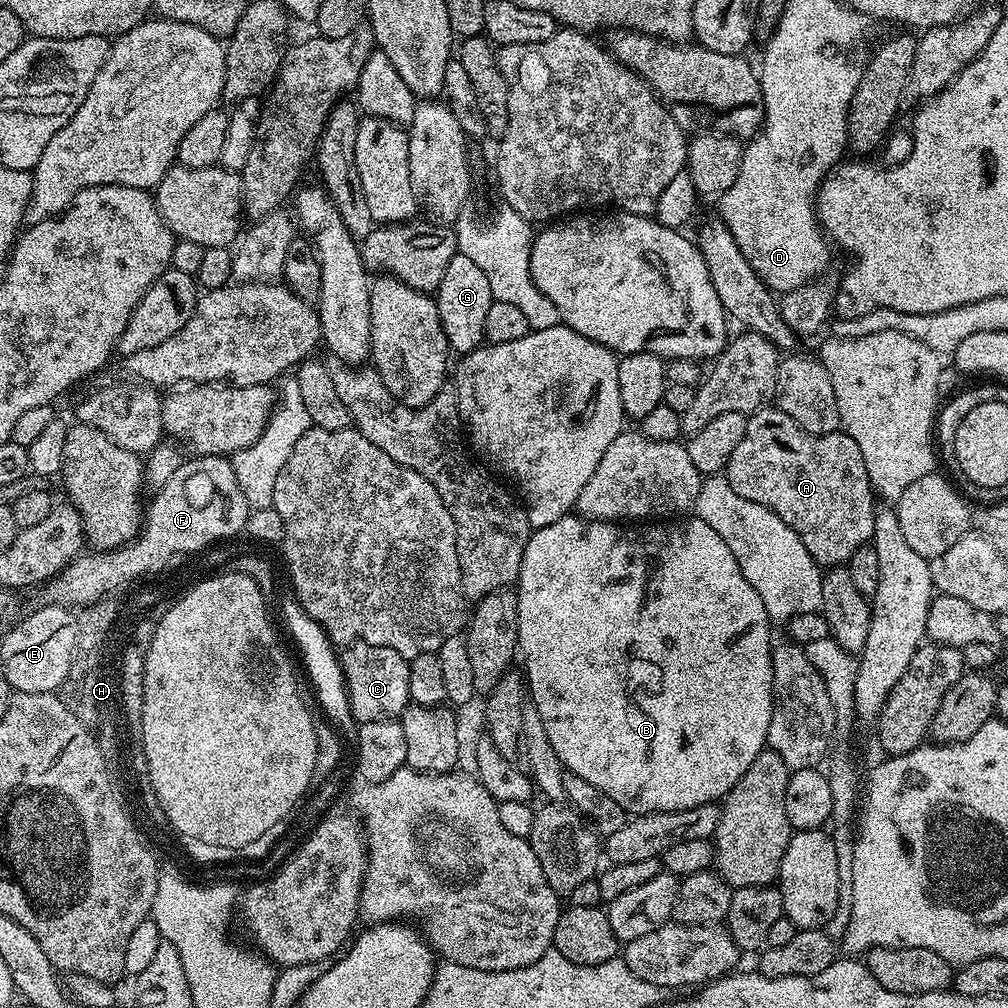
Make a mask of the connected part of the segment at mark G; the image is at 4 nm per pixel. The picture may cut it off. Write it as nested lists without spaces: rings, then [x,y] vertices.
[[[459,254],[450,258],[450,266],[446,266],[446,274],[434,293],[434,299],[438,306],[442,330],[446,334],[446,342],[453,353],[473,352],[485,343],[486,314],[493,299],[490,282],[486,282],[486,274],[482,274],[475,262],[470,262],[470,258]]]

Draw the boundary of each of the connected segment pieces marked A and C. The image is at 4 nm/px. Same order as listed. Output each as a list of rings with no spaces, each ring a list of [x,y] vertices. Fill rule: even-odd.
[[[775,406],[759,408],[748,416],[746,434],[742,434],[742,442],[738,442],[734,454],[730,454],[726,475],[730,486],[734,486],[734,494],[742,494],[742,498],[750,498],[750,502],[758,502],[778,514],[778,518],[802,538],[802,546],[810,550],[821,566],[847,565],[854,552],[865,547],[874,534],[878,500],[866,474],[866,462],[862,450],[858,450],[858,442],[842,430],[821,436],[810,434],[782,409]]]
[[[361,640],[349,644],[339,653],[344,681],[348,687],[348,701],[352,719],[357,725],[379,720],[394,720],[404,715],[410,701],[410,670],[408,661],[398,650],[374,646]]]

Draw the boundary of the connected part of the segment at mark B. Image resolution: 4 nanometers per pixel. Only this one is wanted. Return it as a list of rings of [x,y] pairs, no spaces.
[[[569,514],[558,518],[558,522],[550,522],[550,526],[542,526],[529,535],[526,542],[526,554],[522,554],[518,587],[515,589],[518,598],[518,638],[520,639],[518,652],[522,660],[524,656],[525,669],[523,668],[523,671],[526,673],[526,688],[530,693],[531,703],[538,710],[538,714],[546,726],[550,746],[554,746],[554,751],[558,753],[558,758],[563,762],[567,771],[578,774],[578,778],[586,778],[586,782],[590,782],[590,786],[598,786],[598,790],[602,790],[602,794],[614,798],[614,802],[618,802],[618,806],[622,806],[625,813],[628,814],[690,810],[694,806],[723,801],[724,797],[738,782],[738,778],[742,778],[742,774],[746,774],[746,770],[750,770],[750,762],[754,762],[754,758],[758,758],[758,754],[765,751],[767,745],[767,730],[770,727],[773,707],[773,621],[768,615],[766,606],[762,606],[762,598],[758,598],[758,590],[754,590],[754,586],[750,586],[750,582],[746,582],[742,570],[738,570],[738,561],[734,558],[734,554],[730,554],[730,546],[726,546],[726,542],[722,542],[720,535],[715,530],[710,530],[710,526],[706,526],[706,522],[702,522],[699,518],[684,519],[688,518],[676,518],[671,522],[648,522],[643,526],[625,526],[620,522],[587,520],[579,514]]]

